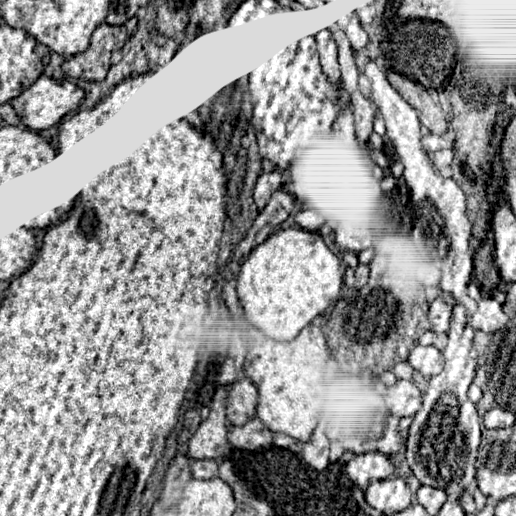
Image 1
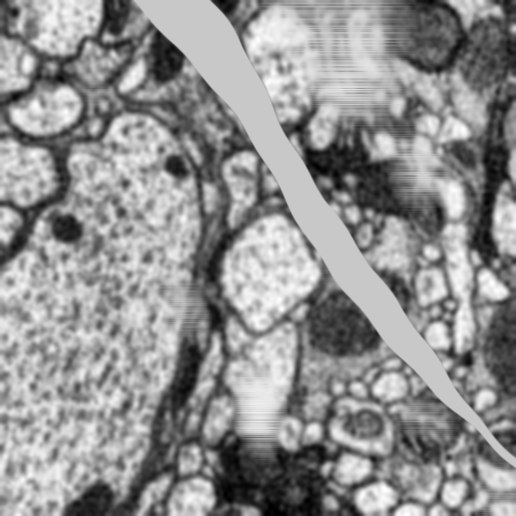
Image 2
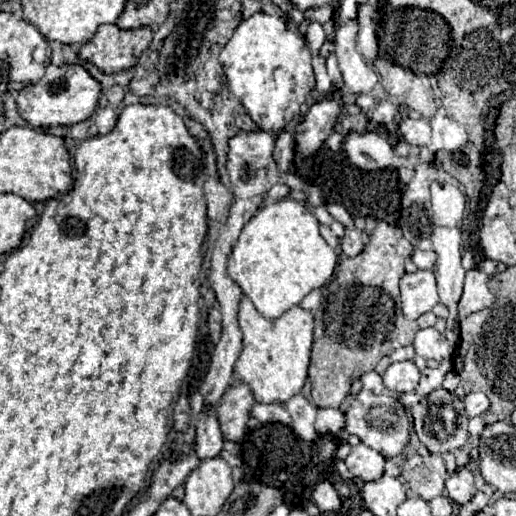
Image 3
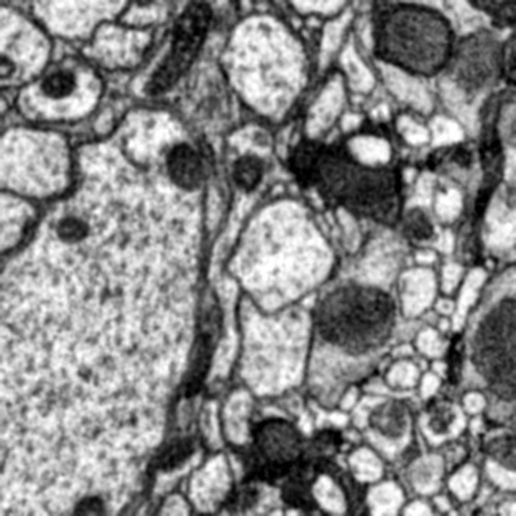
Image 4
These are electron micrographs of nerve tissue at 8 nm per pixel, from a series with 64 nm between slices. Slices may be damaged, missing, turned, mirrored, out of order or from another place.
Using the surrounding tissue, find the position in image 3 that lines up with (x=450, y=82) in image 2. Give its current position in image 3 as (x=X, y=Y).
(x=442, y=89)

